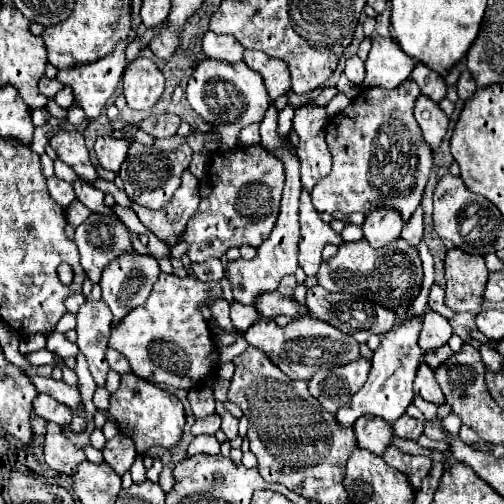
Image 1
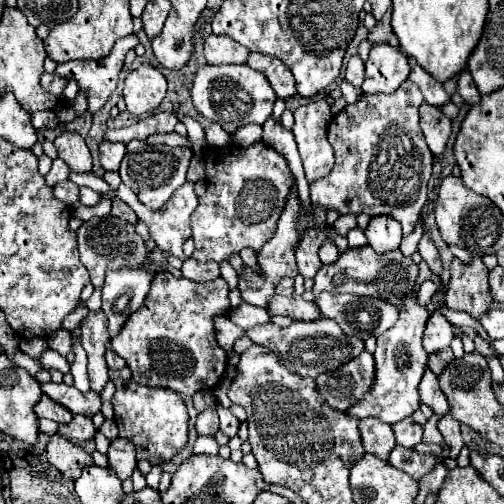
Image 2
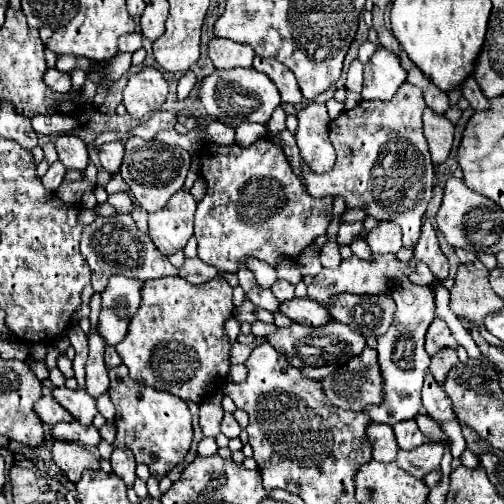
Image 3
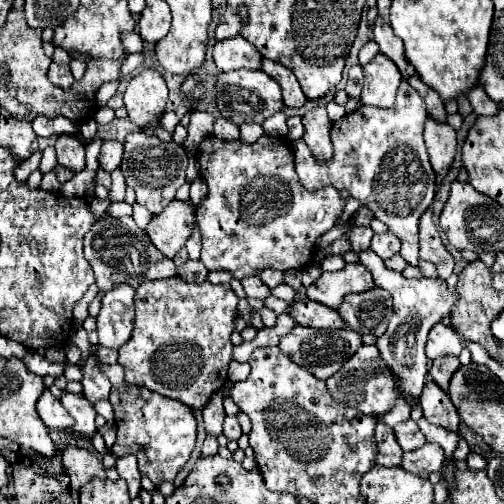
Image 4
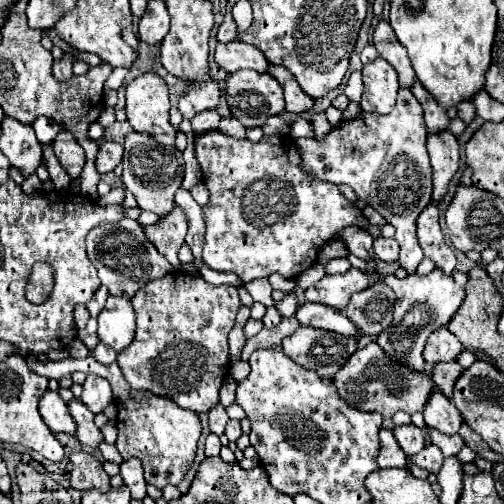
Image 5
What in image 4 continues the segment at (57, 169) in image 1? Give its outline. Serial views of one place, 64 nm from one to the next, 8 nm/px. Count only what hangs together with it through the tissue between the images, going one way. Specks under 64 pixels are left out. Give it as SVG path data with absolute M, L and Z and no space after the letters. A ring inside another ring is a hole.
M51 171L43 176L40 188L49 192L56 192L60 189L60 187L61 184L59 183L54 171Z

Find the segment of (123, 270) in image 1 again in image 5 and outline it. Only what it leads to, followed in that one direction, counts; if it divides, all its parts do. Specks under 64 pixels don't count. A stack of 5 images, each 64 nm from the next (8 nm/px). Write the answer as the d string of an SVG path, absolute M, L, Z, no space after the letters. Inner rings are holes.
M108 296L106 306L102 308L98 316L98 338L114 348L116 352L122 352L134 338L134 308L128 296Z

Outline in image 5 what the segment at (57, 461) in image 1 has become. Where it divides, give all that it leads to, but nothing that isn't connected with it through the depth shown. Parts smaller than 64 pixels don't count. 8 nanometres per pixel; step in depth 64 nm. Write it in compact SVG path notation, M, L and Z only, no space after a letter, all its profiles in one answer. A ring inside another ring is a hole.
M72 452L70 454L70 482L72 488L78 490L88 490L88 488L100 488L108 490L110 488L110 476L104 472L102 462L88 452Z

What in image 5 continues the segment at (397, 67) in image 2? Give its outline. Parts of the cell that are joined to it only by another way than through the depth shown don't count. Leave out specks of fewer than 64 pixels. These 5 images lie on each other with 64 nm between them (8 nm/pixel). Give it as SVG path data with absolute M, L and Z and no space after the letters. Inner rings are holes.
M376 58L374 62L362 68L364 76L364 94L360 106L364 112L388 114L396 104L398 94L398 76L396 70L384 60Z

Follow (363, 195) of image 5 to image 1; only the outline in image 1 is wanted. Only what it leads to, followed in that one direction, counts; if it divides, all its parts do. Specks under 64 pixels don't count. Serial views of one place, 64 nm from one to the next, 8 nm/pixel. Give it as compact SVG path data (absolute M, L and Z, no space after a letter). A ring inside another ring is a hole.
M412 78L402 82L400 86L386 90L380 86L362 88L352 104L340 112L334 120L330 118L326 144L332 154L332 170L326 178L322 178L314 190L312 190L312 204L318 212L368 212L374 206L386 206L396 208L400 214L404 214L404 222L412 216L412 212L418 208L422 200L424 186L428 182L430 170L432 170L432 148L424 140L420 126L414 120L412 108L416 102L416 96L420 96L420 88Z

